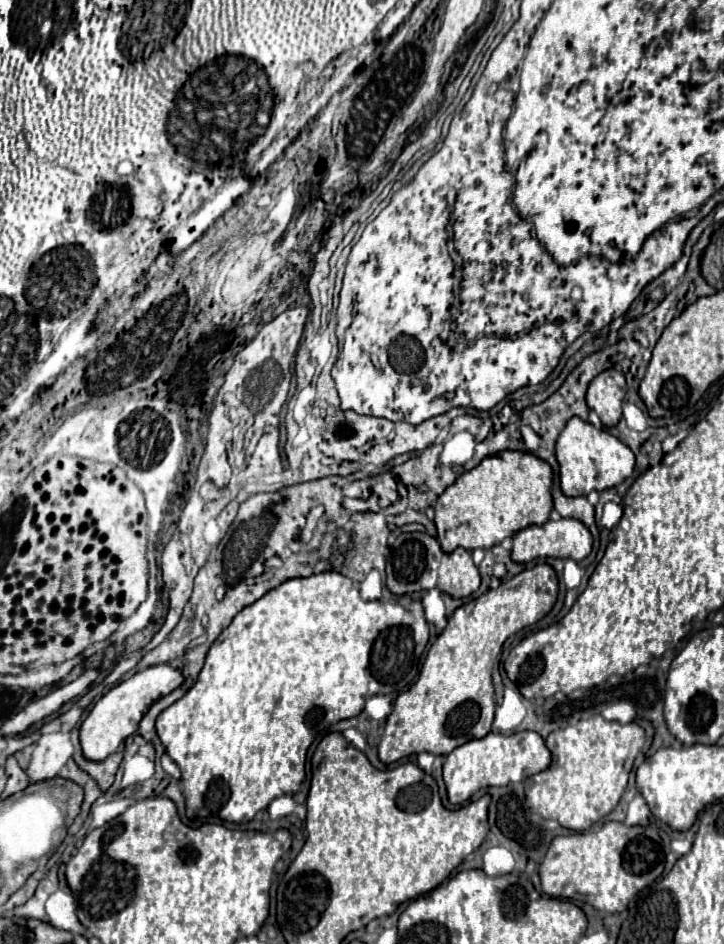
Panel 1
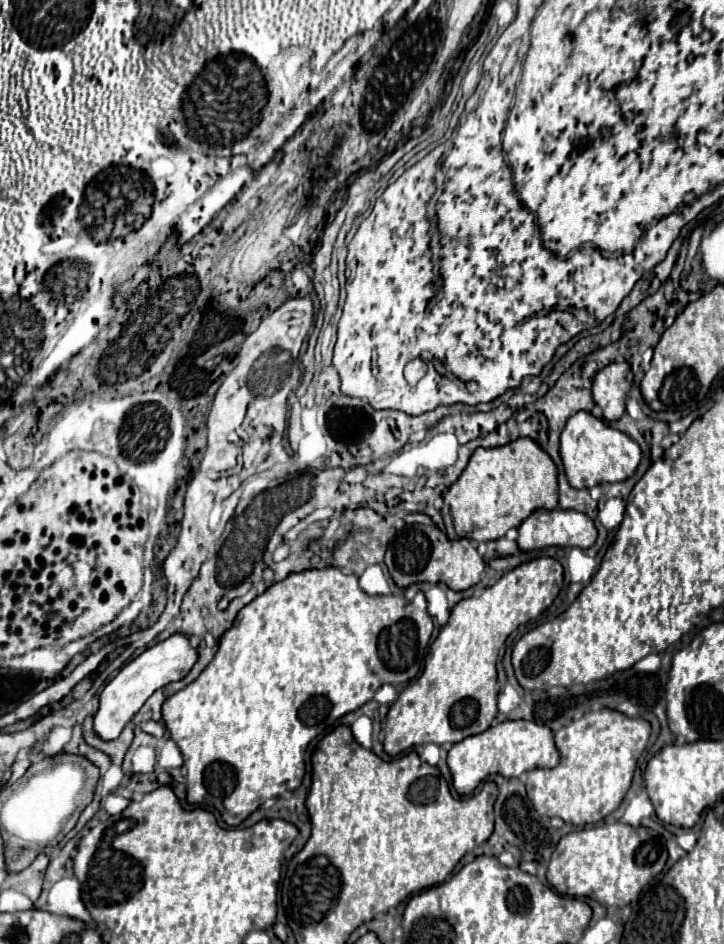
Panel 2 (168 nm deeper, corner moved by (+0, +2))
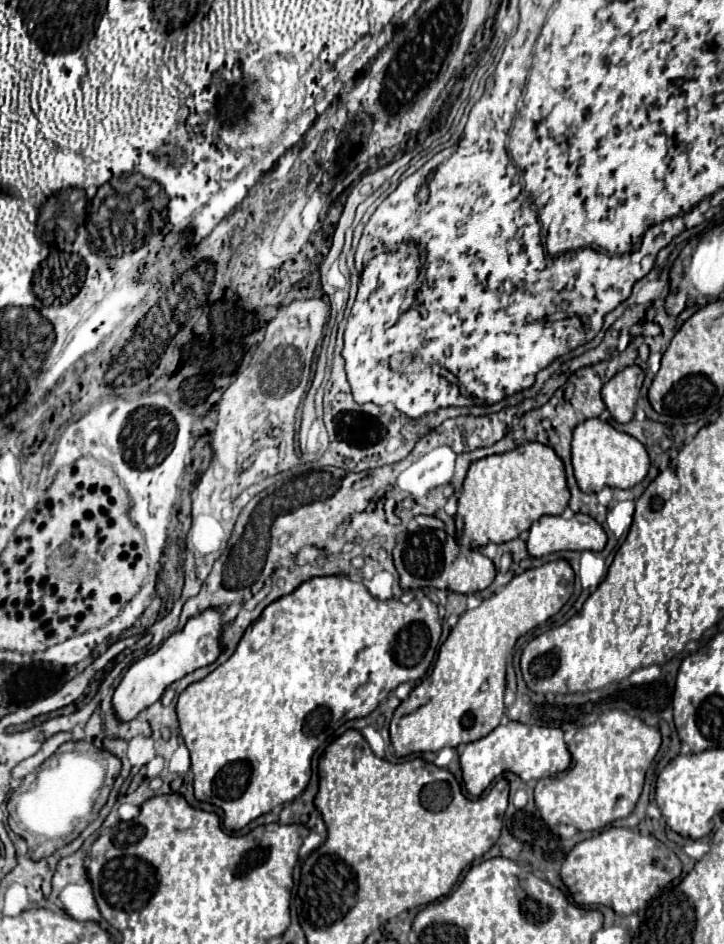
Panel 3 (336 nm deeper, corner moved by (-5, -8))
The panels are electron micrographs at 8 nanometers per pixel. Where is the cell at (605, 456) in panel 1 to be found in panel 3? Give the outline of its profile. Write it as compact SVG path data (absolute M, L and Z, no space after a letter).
M586 419L574 429L572 437L572 467L578 487L584 493L598 493L604 487L630 489L638 485L650 467L648 453L640 441L616 431L610 423L600 419Z

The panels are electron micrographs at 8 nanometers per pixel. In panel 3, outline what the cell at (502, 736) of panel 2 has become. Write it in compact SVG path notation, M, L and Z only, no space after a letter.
M508 721L506 725L498 725L490 735L468 743L460 753L460 769L464 777L466 791L472 797L480 797L484 789L504 771L512 771L522 781L544 779L564 771L570 765L570 753L564 743L564 733L554 727L536 727L524 725L518 721Z

